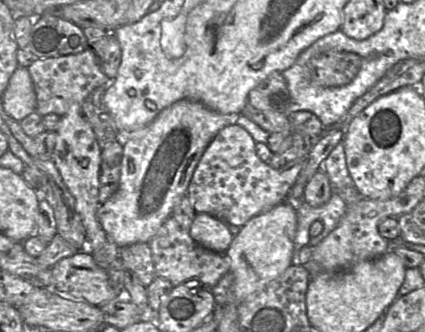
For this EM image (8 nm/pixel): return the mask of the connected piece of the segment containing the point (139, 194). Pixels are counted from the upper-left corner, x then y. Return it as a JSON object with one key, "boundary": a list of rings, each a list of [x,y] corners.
{"boundary":[[[182,99],[163,109],[144,128],[122,134],[124,145],[118,189],[97,209],[97,219],[108,238],[119,248],[135,243],[149,243],[164,222],[172,216],[176,205],[187,195],[193,173],[210,142],[222,128],[234,123],[234,118],[200,102]]]}

